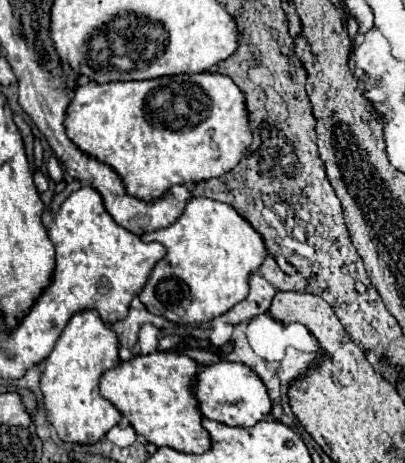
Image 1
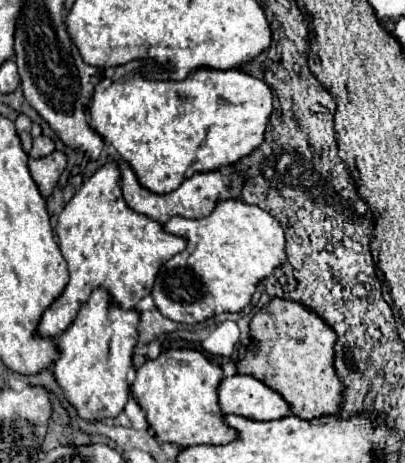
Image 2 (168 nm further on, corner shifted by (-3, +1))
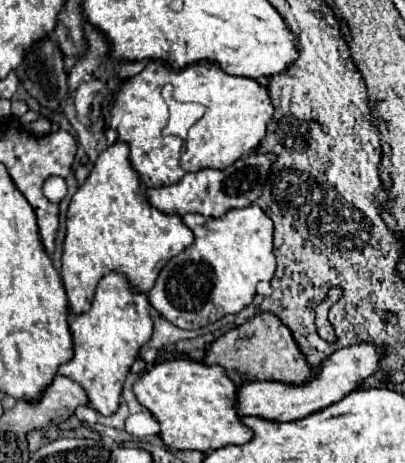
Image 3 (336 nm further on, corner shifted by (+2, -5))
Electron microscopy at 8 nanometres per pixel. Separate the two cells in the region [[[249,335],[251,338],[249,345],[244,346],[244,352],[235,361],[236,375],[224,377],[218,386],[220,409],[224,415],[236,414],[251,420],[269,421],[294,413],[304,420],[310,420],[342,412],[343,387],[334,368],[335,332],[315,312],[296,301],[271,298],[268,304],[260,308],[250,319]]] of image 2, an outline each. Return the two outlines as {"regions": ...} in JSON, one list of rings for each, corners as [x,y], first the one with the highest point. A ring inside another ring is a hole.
{"regions":[[[[271,298],[268,304],[260,308],[250,319],[249,335],[251,341],[244,346],[241,357],[235,361],[236,372],[261,380],[290,404],[292,412],[304,420],[315,417],[341,413],[342,384],[334,368],[334,345],[336,336],[332,327],[328,326],[315,312],[305,308],[301,303],[283,298]]],[[[236,373],[235,376],[224,377],[217,392],[224,415],[236,414],[251,420],[269,421],[293,413],[279,392],[249,375]]]]}

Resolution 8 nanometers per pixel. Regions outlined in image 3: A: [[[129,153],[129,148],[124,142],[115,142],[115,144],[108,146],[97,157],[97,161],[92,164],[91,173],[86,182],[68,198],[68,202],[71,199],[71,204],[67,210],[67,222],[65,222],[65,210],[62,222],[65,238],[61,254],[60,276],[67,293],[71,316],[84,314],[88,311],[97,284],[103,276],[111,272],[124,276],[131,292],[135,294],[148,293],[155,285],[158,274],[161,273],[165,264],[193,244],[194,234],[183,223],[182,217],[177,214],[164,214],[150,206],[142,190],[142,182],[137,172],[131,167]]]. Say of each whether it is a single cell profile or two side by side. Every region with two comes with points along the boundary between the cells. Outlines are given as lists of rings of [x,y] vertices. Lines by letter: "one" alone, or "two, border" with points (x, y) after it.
A: one

